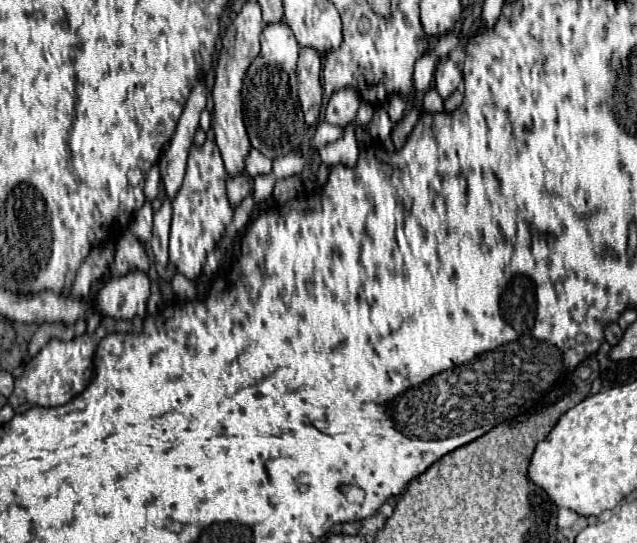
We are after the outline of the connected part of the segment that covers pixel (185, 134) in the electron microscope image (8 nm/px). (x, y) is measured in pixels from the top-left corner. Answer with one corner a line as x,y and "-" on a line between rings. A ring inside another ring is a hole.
201,81
199,85
195,85
193,95
187,99
187,107
177,123
177,131
169,143
169,149
163,153
159,161
161,179
169,199
173,199
177,189
181,187
181,181
185,175
185,161
193,145
193,135
199,127
199,113
205,109
205,95
207,95
207,87

